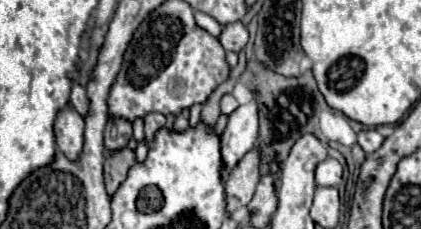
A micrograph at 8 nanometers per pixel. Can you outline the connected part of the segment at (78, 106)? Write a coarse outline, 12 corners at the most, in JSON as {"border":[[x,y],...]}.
{"border":[[74,83],[70,105],[82,117],[90,111],[90,99],[82,85]]}

